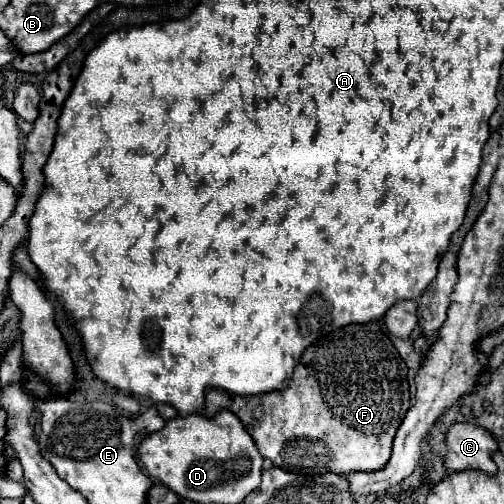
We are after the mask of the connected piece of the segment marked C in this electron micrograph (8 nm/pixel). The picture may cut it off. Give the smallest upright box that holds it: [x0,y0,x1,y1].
[445,423,499,477]

